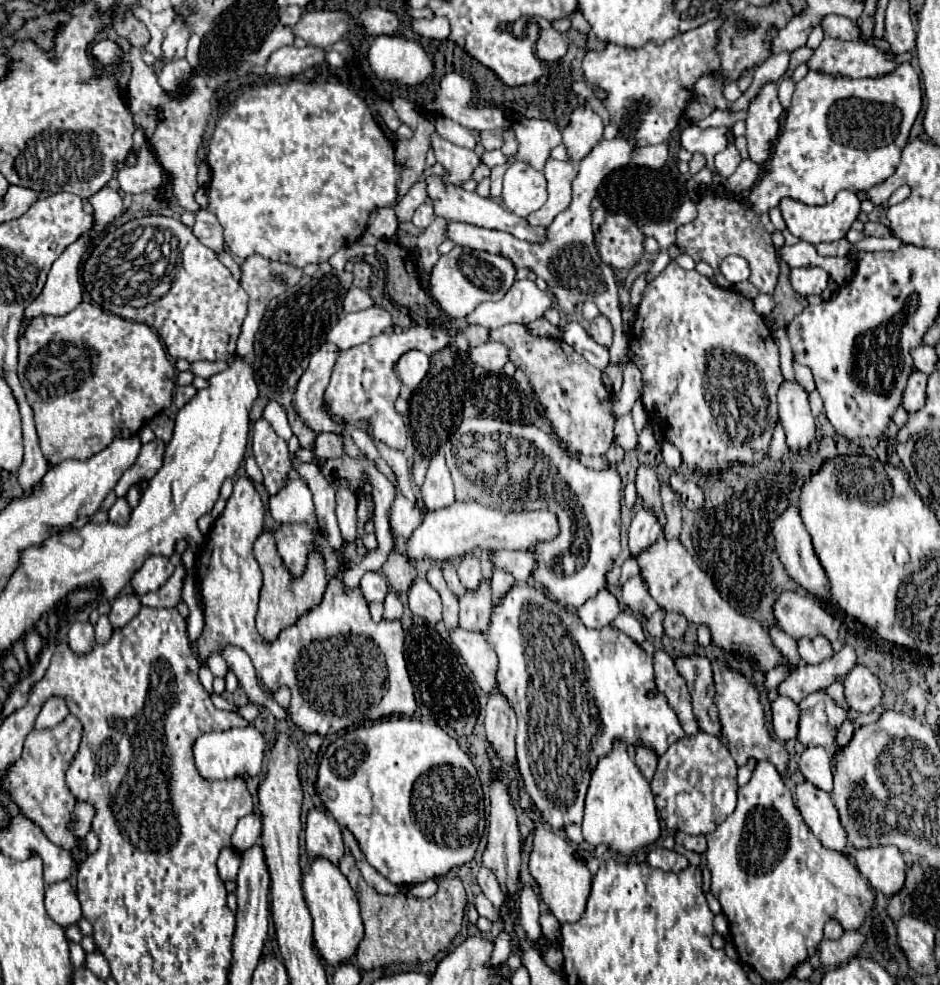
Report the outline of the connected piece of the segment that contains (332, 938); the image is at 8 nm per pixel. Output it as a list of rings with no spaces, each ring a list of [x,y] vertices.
[[[325,858],[313,860],[309,872],[303,876],[303,896],[313,918],[313,942],[321,958],[331,966],[337,966],[343,960],[351,958],[359,942],[363,940],[363,922],[359,914],[357,894],[353,892],[341,870]]]

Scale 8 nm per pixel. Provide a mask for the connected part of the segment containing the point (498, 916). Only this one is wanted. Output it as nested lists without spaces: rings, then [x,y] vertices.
[[[483,892],[475,896],[475,908],[477,908],[479,916],[483,916],[483,918],[487,918],[487,920],[491,920],[491,922],[503,920],[501,910],[499,910],[499,908],[495,908],[495,906],[493,906],[493,904],[487,900],[487,896],[485,896]]]

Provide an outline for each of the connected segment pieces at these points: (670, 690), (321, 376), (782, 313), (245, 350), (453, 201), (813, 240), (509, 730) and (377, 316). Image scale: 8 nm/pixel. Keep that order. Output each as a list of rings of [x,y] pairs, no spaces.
[[[661,648],[653,654],[653,664],[655,664],[655,676],[657,676],[657,690],[667,696],[667,702],[671,702],[671,708],[677,712],[679,722],[683,726],[689,724],[689,732],[695,734],[697,730],[697,720],[691,708],[691,696],[685,686],[683,676],[675,668],[675,660],[663,652]]]
[[[325,342],[313,356],[309,362],[307,372],[303,374],[303,378],[297,384],[295,390],[295,398],[301,398],[301,404],[295,406],[299,418],[317,434],[321,432],[341,432],[345,436],[345,452],[347,454],[361,454],[359,448],[355,446],[355,442],[351,440],[349,434],[345,434],[323,410],[323,392],[329,384],[333,366],[339,358],[341,350],[331,344]]]
[[[781,260],[781,274],[779,274],[779,282],[777,282],[773,298],[775,298],[775,308],[769,316],[765,316],[769,330],[785,328],[807,306],[807,300],[803,296],[795,294],[795,290],[791,288],[789,266],[783,260]]]
[[[251,256],[247,258],[243,264],[241,264],[241,286],[243,290],[249,294],[249,312],[247,312],[247,318],[241,326],[241,334],[237,338],[237,356],[249,356],[251,350],[253,350],[253,336],[259,328],[259,322],[263,318],[263,312],[267,308],[267,302],[279,294],[283,294],[283,290],[295,286],[303,276],[303,270],[301,268],[295,268],[291,264],[285,264],[285,262],[277,262],[273,264],[271,260],[265,260],[261,256]]]
[[[427,176],[425,182],[427,182],[427,194],[435,202],[435,212],[439,216],[443,216],[451,222],[467,222],[467,224],[481,226],[481,228],[503,230],[503,232],[509,232],[509,234],[513,234],[521,240],[527,240],[527,242],[543,242],[543,234],[545,234],[543,226],[527,224],[525,218],[519,218],[517,214],[511,214],[509,210],[499,206],[495,200],[481,198],[477,192],[467,192],[467,190],[443,190],[443,182],[439,182],[437,176]]]
[[[841,190],[833,202],[825,204],[825,206],[807,206],[795,198],[783,198],[779,208],[783,214],[783,220],[789,228],[791,234],[795,234],[797,238],[809,242],[809,244],[819,244],[819,242],[835,242],[839,238],[843,238],[847,234],[847,230],[851,228],[851,224],[855,222],[857,214],[859,214],[859,198],[855,192],[849,190]]]
[[[499,690],[489,694],[485,732],[487,732],[487,740],[495,742],[495,752],[501,758],[501,762],[507,762],[507,766],[511,766],[515,760],[517,718],[515,712],[511,710],[509,700]]]
[[[371,306],[345,314],[327,338],[331,338],[331,342],[335,342],[341,350],[347,350],[351,346],[369,342],[369,338],[379,336],[389,326],[393,326],[391,314],[381,306]]]

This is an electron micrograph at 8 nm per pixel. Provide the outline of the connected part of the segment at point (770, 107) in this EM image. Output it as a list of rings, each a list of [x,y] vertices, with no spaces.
[[[769,82],[763,86],[759,98],[751,102],[749,114],[747,114],[747,146],[749,146],[749,158],[763,166],[771,158],[771,148],[779,136],[779,120],[781,120],[783,108],[777,98],[777,84]]]

